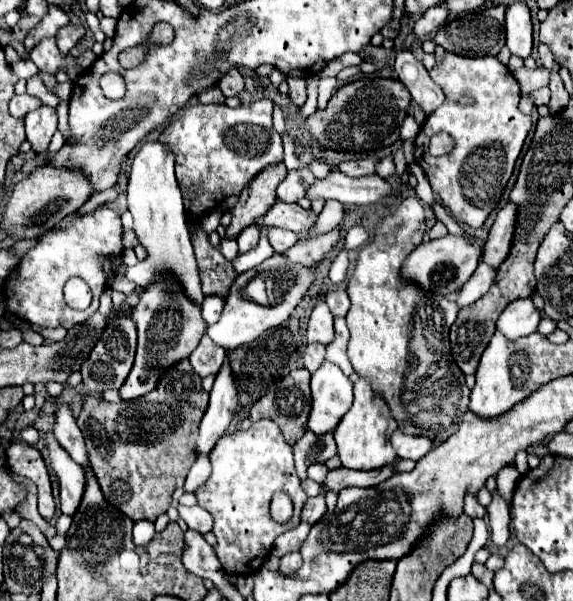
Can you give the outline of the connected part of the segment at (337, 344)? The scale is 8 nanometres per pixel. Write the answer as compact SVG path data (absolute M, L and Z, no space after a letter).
M336 317L334 319L334 329L336 329L336 335L334 335L334 341L326 347L326 359L336 363L344 375L352 375L354 369L350 365L350 359L346 355L346 347L348 347L348 327L346 327L346 321L344 317Z

